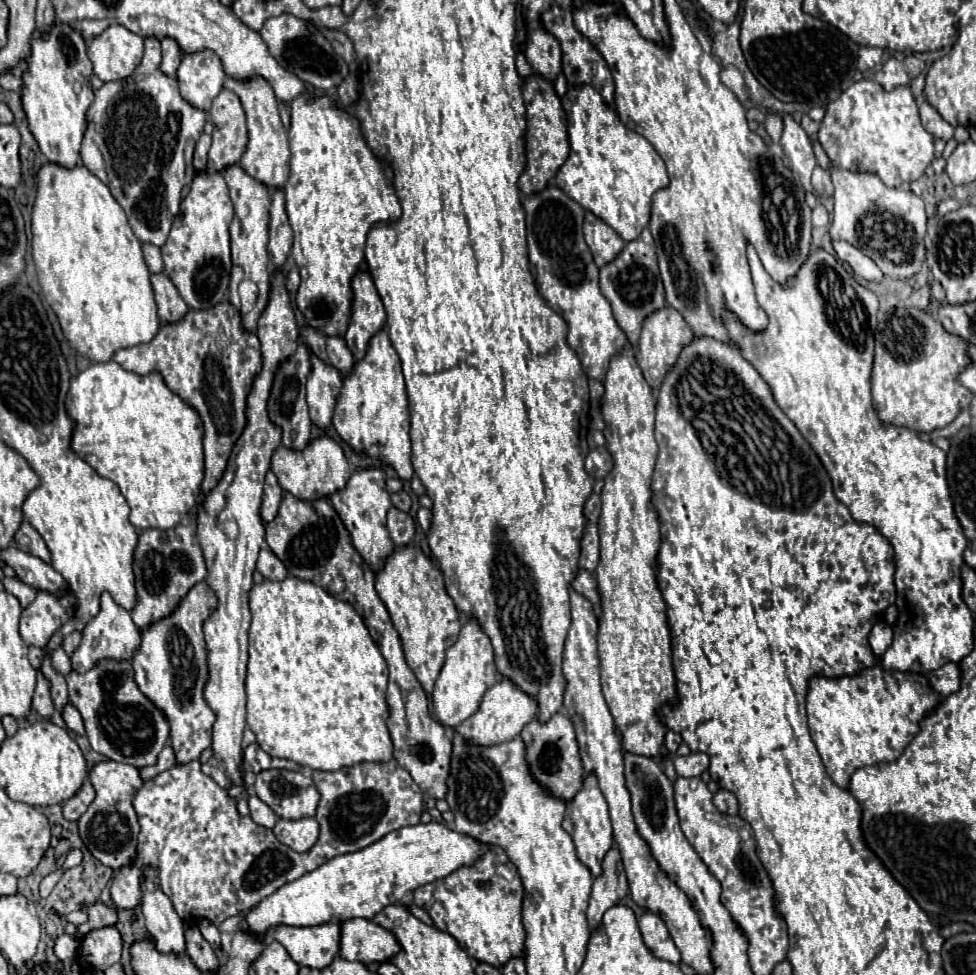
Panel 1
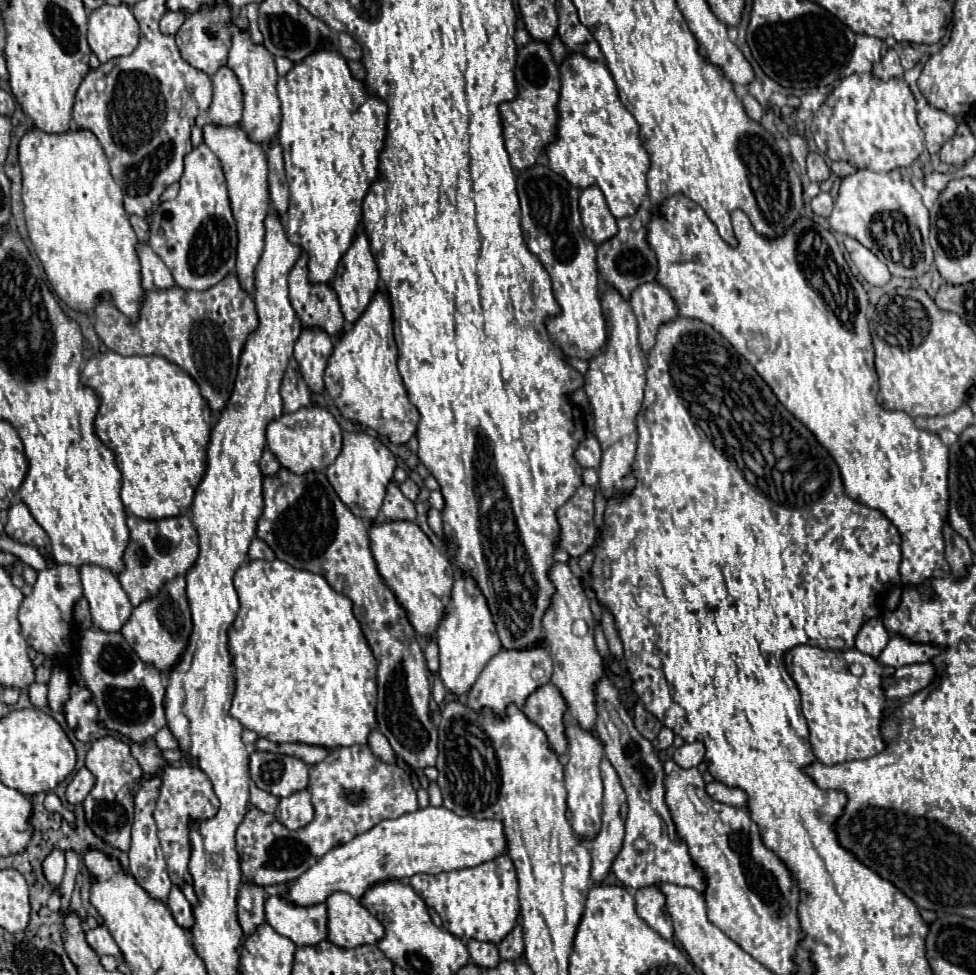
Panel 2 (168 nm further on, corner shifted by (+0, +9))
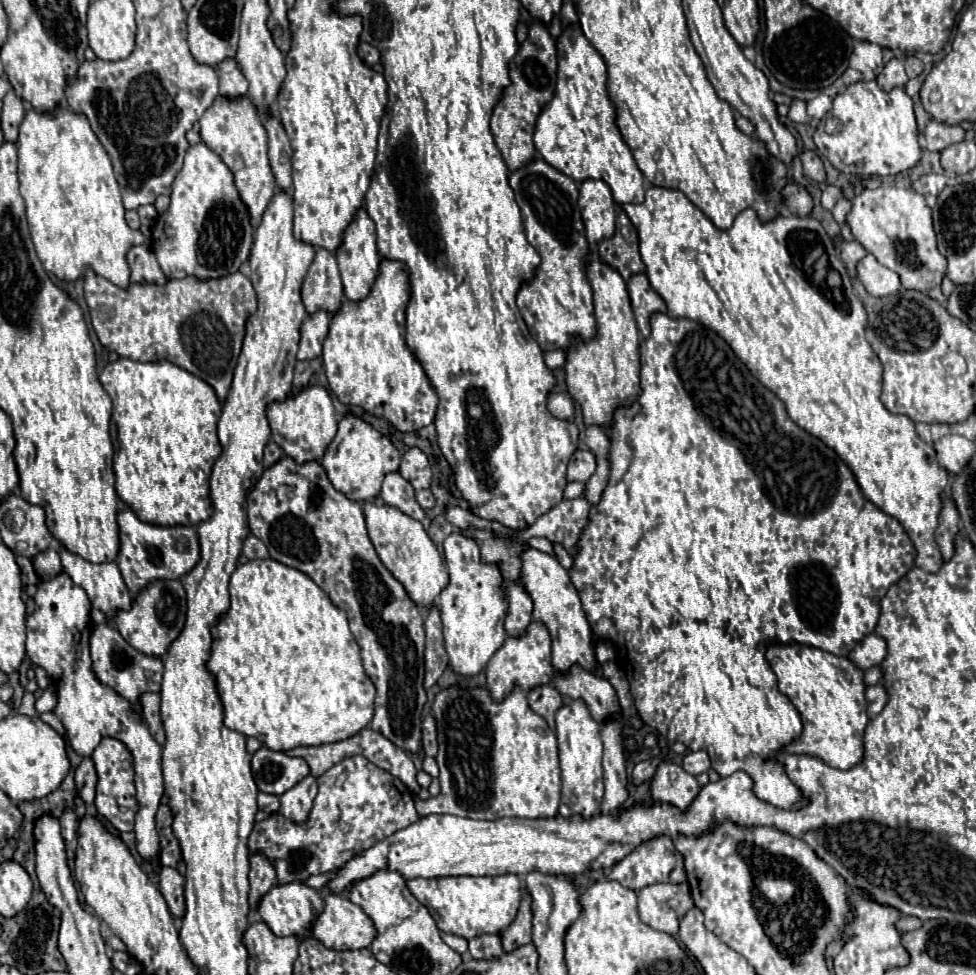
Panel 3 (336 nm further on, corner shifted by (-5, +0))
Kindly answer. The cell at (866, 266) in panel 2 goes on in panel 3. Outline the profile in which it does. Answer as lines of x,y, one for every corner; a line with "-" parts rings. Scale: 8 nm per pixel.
872,254
858,262
858,278
870,296
890,296
900,290
898,274
882,266

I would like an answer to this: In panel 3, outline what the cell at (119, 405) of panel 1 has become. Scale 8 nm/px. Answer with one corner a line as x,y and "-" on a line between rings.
120,358
102,370
100,382
114,404
110,438
114,444
113,468
120,500
142,522
156,526
196,526
198,522
208,520
212,514
208,496
210,472
214,460
222,452
216,436
216,424
222,406
214,390
204,380
168,360
134,362
130,358

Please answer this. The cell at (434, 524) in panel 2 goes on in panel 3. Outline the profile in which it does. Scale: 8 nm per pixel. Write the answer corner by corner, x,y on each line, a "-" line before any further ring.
454,532
444,540
444,558
450,584
442,590
436,604
444,624
450,668
460,676
476,676
506,640
504,618
508,606
504,602
504,590
500,590
500,570
496,570
496,566
484,566
476,542
464,538
460,532

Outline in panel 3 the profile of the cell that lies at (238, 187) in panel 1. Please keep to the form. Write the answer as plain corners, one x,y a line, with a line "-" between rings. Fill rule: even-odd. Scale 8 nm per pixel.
218,96
214,104
200,118
200,126
202,126
200,128
202,142
212,152
216,152
222,158
222,162
232,170
238,194
248,208
252,228
258,228
262,222
264,210
268,208
272,196
276,194
274,192
276,182
268,164
268,138
266,138
266,130
262,126
260,114
256,112
256,108
248,98
232,98
232,102
228,102
228,98
-
236,160
240,160
238,164
240,168
236,166

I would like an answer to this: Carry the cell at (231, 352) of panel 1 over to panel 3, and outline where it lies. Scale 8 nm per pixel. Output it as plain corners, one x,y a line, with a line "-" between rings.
86,272
84,278
84,294
92,318
94,332
102,346
108,350
138,362
156,362
168,360
190,374
198,376
206,384
210,384
220,402
226,400
232,374
242,350
242,340
246,332
246,320
256,312
256,292
246,276
240,272
230,274
228,278
218,278
212,282
200,282
196,278
184,280
168,280
166,286
158,284
130,284
128,290
114,286
112,282

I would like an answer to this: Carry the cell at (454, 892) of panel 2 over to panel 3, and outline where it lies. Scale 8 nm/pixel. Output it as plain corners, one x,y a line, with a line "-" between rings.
516,874
502,876
448,876
448,878
414,878
408,880
410,892
428,908
438,928
460,938
476,938
482,934
502,934
516,918
522,902
522,886

